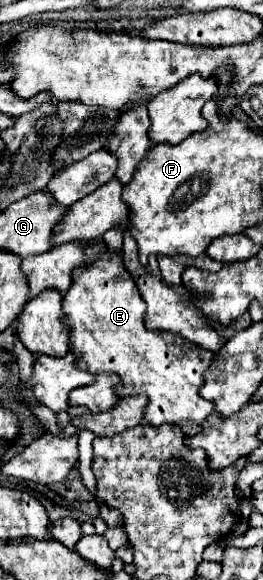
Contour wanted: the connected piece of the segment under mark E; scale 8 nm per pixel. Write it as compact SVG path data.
M104 254L104 258L100 258L92 266L76 270L72 286L66 292L62 306L66 314L66 324L72 330L72 336L70 336L72 352L78 358L80 370L88 370L90 374L116 372L122 378L122 382L116 386L120 396L146 396L148 398L144 418L150 426L176 424L184 430L186 436L200 434L202 422L206 420L210 412L214 412L214 404L200 396L200 388L204 386L204 372L210 368L214 354L208 350L200 350L200 346L192 346L190 342L184 342L184 338L172 332L148 330L144 326L146 302L140 298L140 292L136 290L136 284L132 282L130 274L122 266L120 256Z

